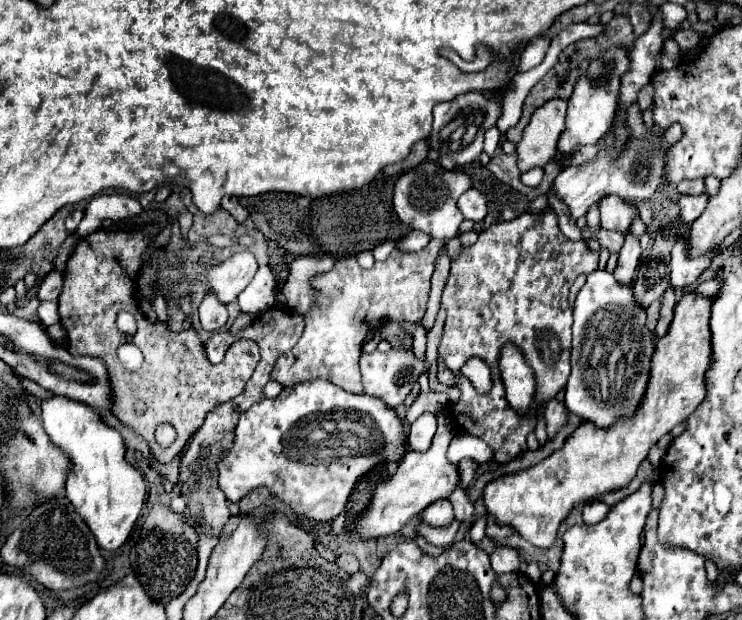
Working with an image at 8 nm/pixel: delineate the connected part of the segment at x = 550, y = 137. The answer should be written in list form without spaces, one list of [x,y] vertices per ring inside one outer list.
[[[548,100],[548,104],[544,104],[544,108],[538,108],[532,114],[532,120],[530,120],[528,128],[524,128],[524,132],[522,132],[522,140],[516,146],[520,172],[526,172],[534,166],[544,166],[546,162],[554,160],[556,142],[558,142],[564,126],[566,126],[564,120],[566,120],[566,102],[564,100]]]

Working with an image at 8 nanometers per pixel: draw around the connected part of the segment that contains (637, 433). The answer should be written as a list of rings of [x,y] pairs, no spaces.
[[[686,292],[680,298],[668,334],[656,344],[648,392],[634,418],[622,418],[610,428],[596,428],[590,422],[582,422],[564,446],[540,464],[492,480],[482,496],[486,510],[500,524],[516,528],[530,544],[550,548],[560,522],[576,502],[596,500],[602,492],[628,486],[640,462],[648,456],[648,450],[676,424],[684,422],[704,400],[704,376],[712,362],[712,332],[708,320],[714,300],[716,296],[696,292]]]

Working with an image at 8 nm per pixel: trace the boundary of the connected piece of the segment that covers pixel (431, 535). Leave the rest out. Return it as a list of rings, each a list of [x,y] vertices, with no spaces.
[[[420,520],[420,524],[418,524],[418,534],[420,534],[426,542],[430,542],[430,544],[434,544],[434,546],[450,546],[450,544],[454,542],[454,536],[456,536],[458,528],[460,528],[460,522],[456,522],[456,520],[454,520],[448,528],[434,528],[434,526],[424,524],[424,520]]]

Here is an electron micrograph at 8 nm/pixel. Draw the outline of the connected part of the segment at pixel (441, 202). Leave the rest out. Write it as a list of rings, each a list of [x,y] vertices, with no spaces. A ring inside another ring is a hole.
[[[424,160],[420,166],[410,168],[410,172],[402,172],[398,176],[394,184],[394,210],[398,218],[410,228],[428,232],[432,238],[450,240],[456,236],[458,226],[464,220],[462,212],[456,206],[456,200],[470,186],[470,176],[466,176],[464,172],[444,170],[438,162]]]

